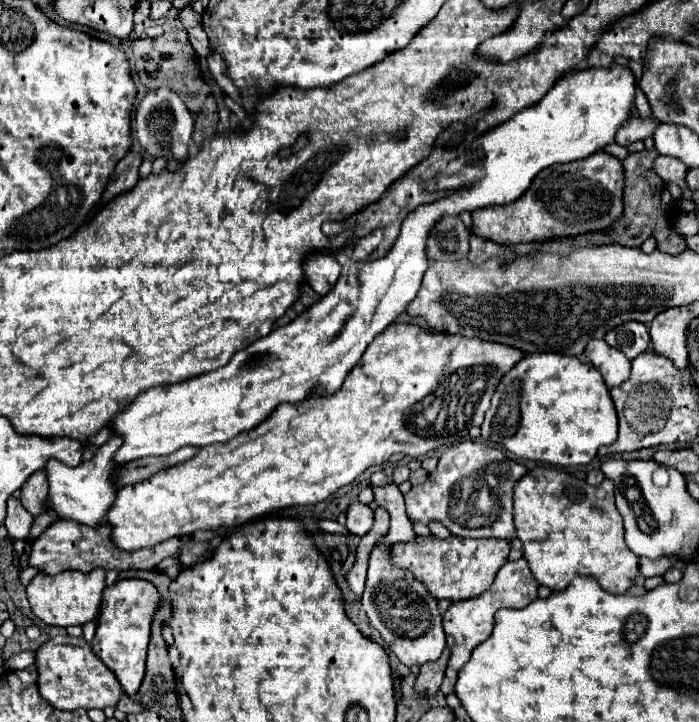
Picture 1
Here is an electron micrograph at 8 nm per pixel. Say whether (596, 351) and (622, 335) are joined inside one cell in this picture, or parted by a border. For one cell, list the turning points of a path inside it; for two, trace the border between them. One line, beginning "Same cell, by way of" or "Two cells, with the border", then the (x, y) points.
Two cells, with the border (604, 339), (609, 346), (616, 348), (619, 352), (623, 352), (631, 361)

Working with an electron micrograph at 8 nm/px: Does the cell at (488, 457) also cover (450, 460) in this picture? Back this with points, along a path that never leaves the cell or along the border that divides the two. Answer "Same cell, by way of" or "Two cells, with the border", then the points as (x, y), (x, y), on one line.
Same cell, by way of (450, 454)

